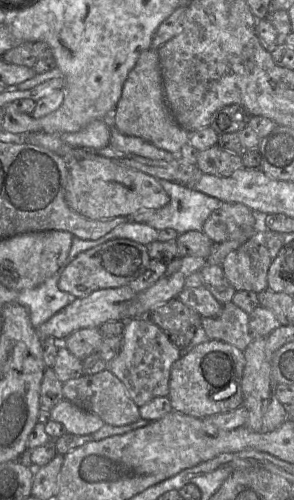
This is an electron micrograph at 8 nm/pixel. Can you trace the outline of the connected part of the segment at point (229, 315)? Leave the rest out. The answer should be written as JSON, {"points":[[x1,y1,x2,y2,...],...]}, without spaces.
{"points":[[231,302,222,306,222,312,217,317,202,318,201,328,209,340,231,344,241,351,253,340,248,314]]}

